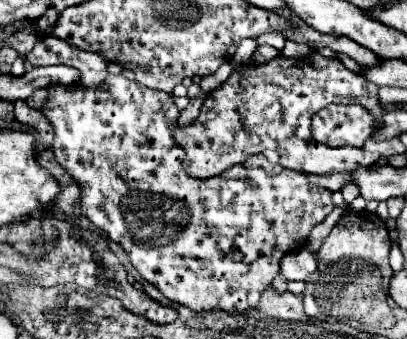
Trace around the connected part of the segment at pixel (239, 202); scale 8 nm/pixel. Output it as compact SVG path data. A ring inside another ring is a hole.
M108 75L108 79L100 87L92 87L92 91L80 91L80 87L76 87L76 85L52 85L52 87L48 87L48 103L46 103L44 115L48 117L48 121L52 123L54 133L56 133L54 141L52 141L52 149L54 149L58 163L82 185L80 203L82 203L82 211L90 219L90 223L94 227L106 231L112 241L116 241L118 245L122 245L128 251L132 265L138 269L138 273L148 283L158 287L170 301L176 301L176 303L192 309L194 313L206 313L206 311L244 313L244 311L252 309L260 301L264 289L278 275L280 259L286 253L300 247L302 241L310 235L310 231L318 223L322 223L334 209L330 189L310 183L304 173L288 171L288 169L280 167L278 163L270 163L264 155L254 155L252 159L246 159L244 163L224 171L224 175L216 175L216 179L192 179L182 169L185 151L174 141L174 135L172 135L172 131L176 129L176 119L180 115L180 111L176 109L174 101L172 101L172 95L164 93L164 91L148 89L148 87L140 85L138 81L126 79L124 75Z

